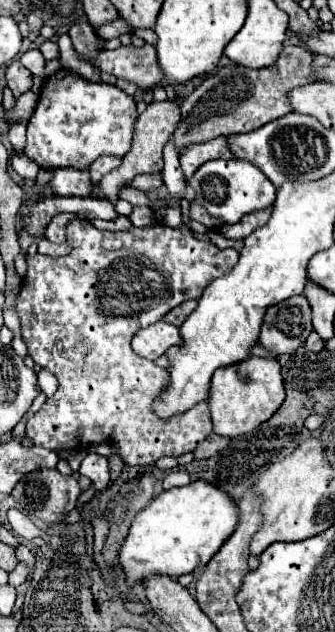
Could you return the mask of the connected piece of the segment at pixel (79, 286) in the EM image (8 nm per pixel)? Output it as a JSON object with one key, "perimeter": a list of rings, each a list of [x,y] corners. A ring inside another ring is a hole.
{"perimeter":[[[73,220],[67,226],[67,240],[73,242],[73,252],[67,256],[27,256],[27,276],[23,278],[17,298],[21,334],[31,358],[41,368],[51,370],[59,380],[57,392],[47,398],[41,410],[27,422],[27,436],[35,446],[55,452],[111,444],[131,466],[155,464],[163,456],[181,456],[195,450],[213,432],[207,402],[199,402],[199,406],[185,412],[185,416],[175,416],[171,420],[155,418],[151,404],[153,396],[159,396],[167,384],[167,370],[137,356],[131,350],[131,338],[137,330],[159,322],[171,308],[201,298],[209,282],[231,272],[239,260],[239,252],[233,248],[219,250],[211,242],[197,240],[185,222],[179,228],[153,224],[109,232],[97,230],[89,220]]]}

